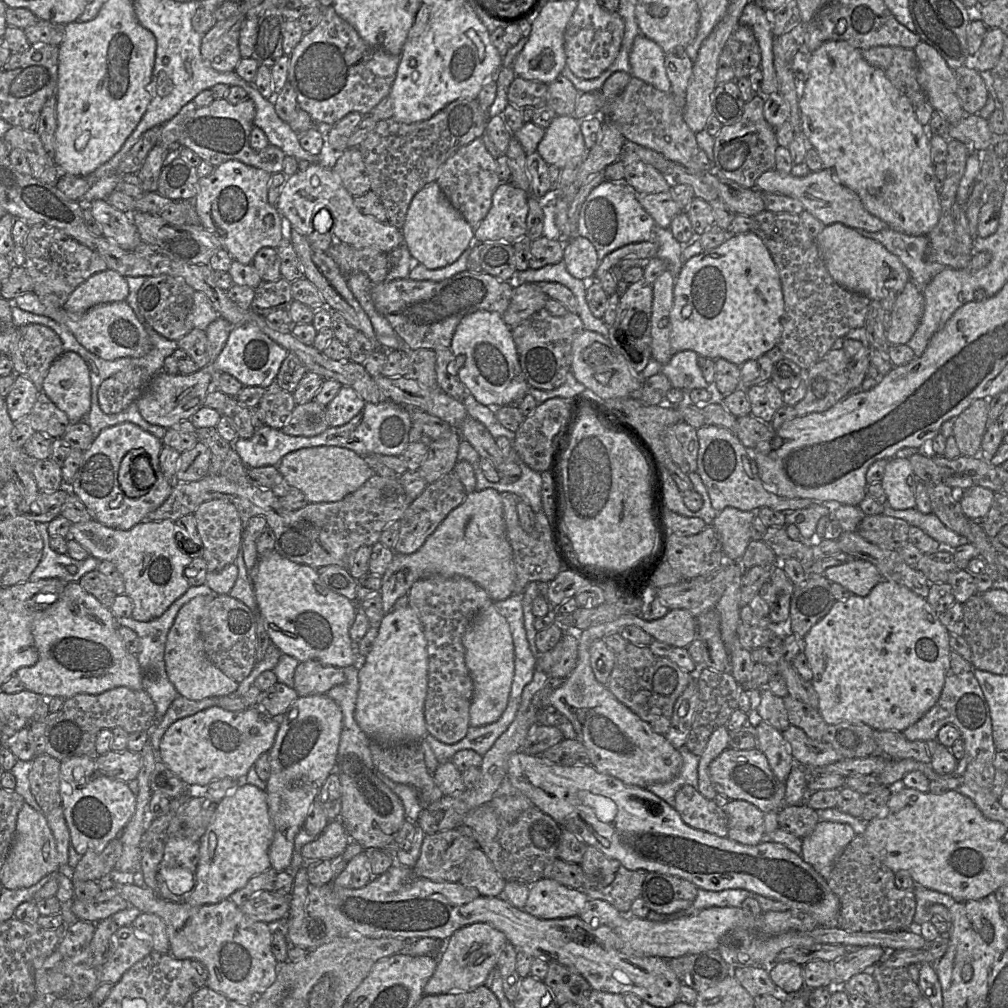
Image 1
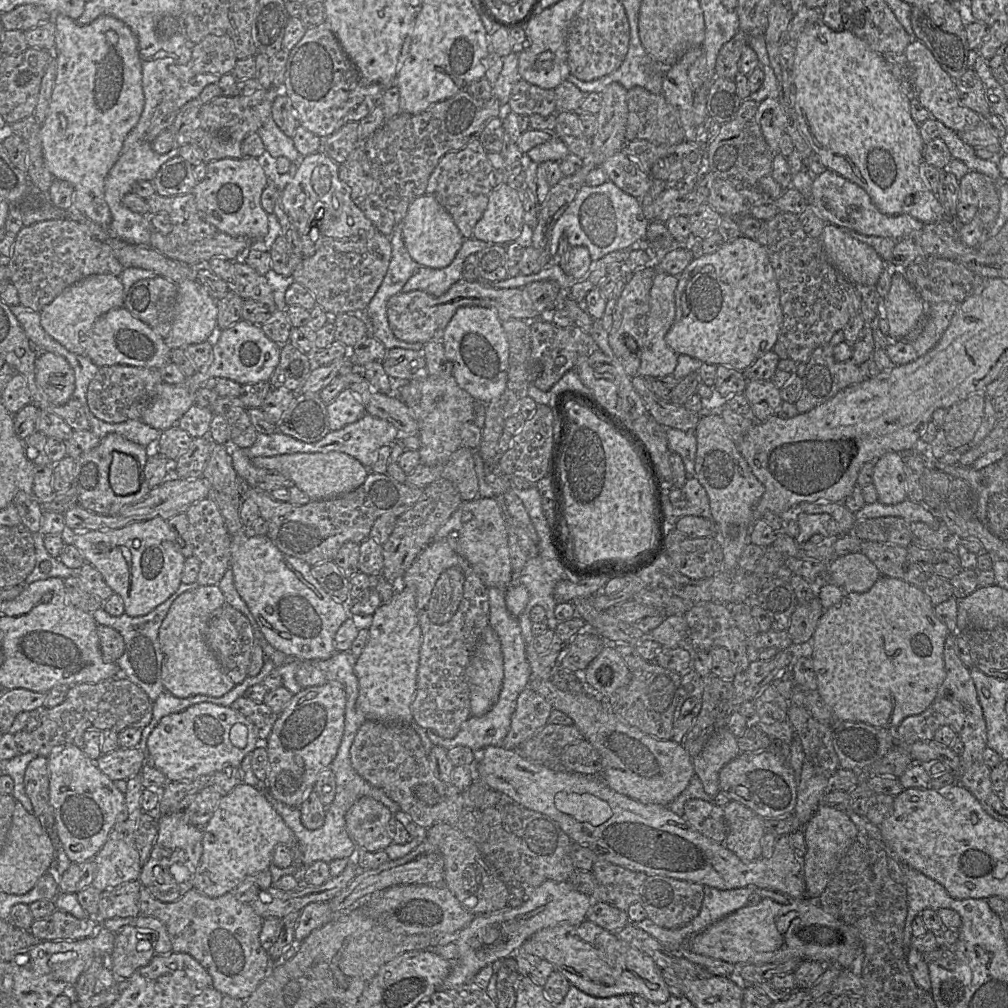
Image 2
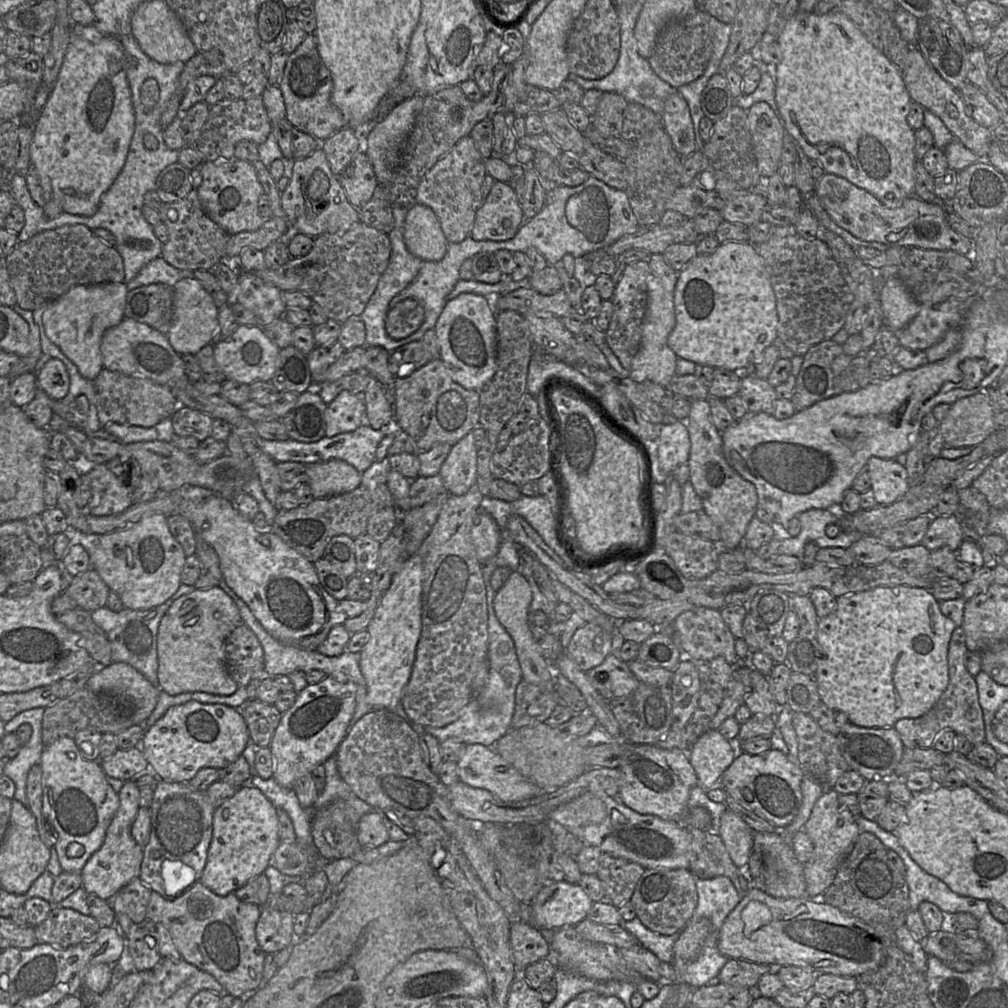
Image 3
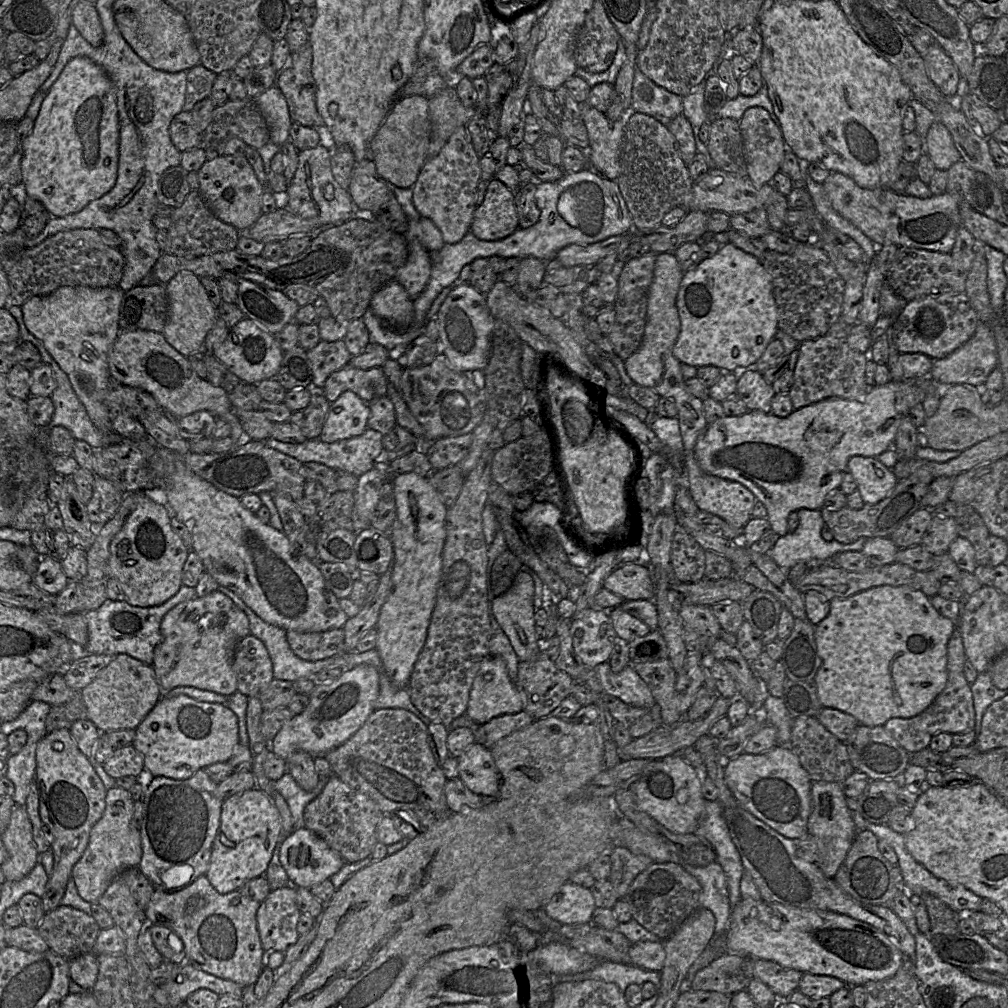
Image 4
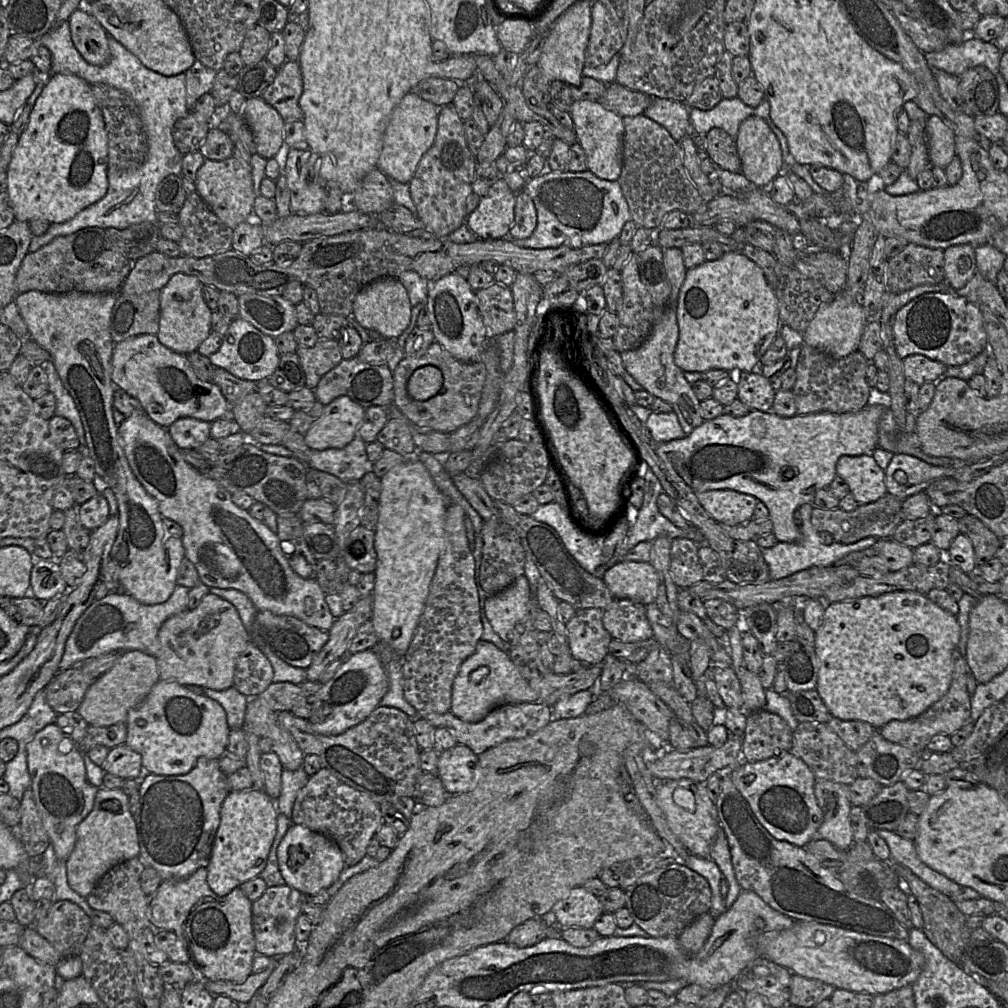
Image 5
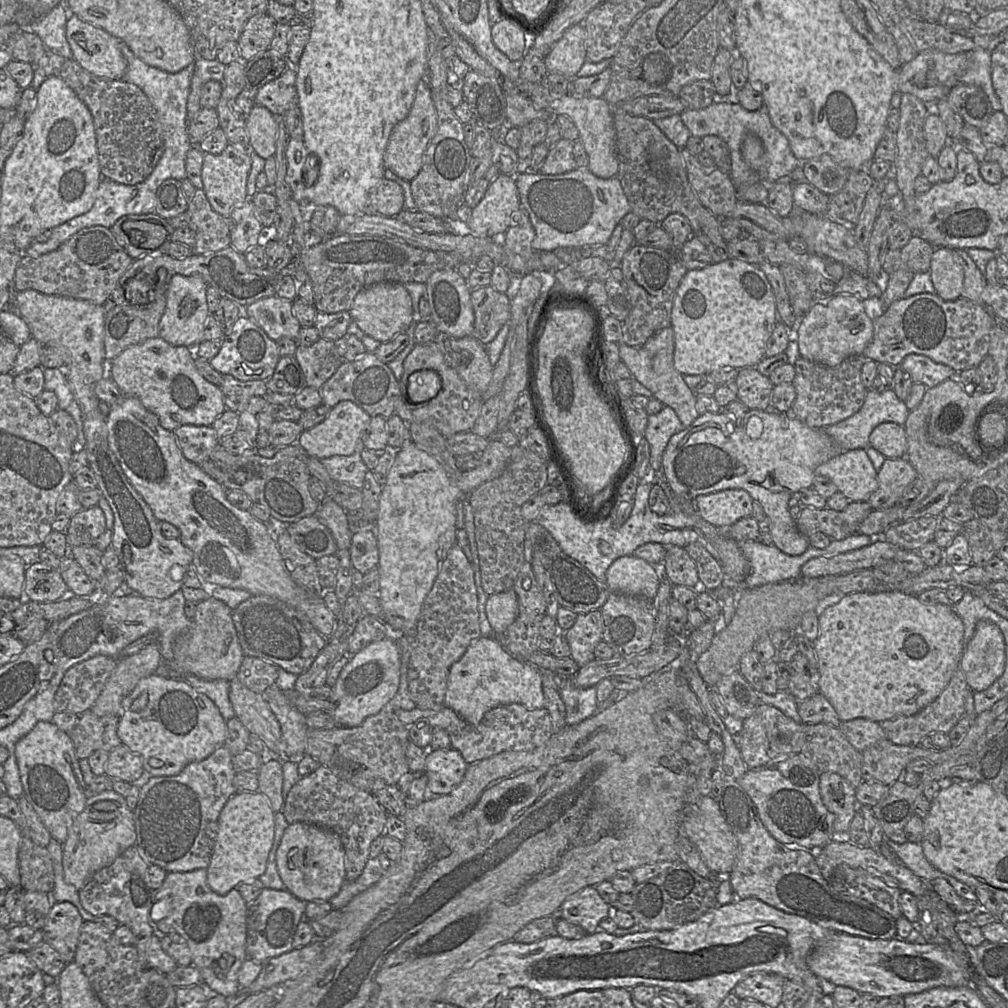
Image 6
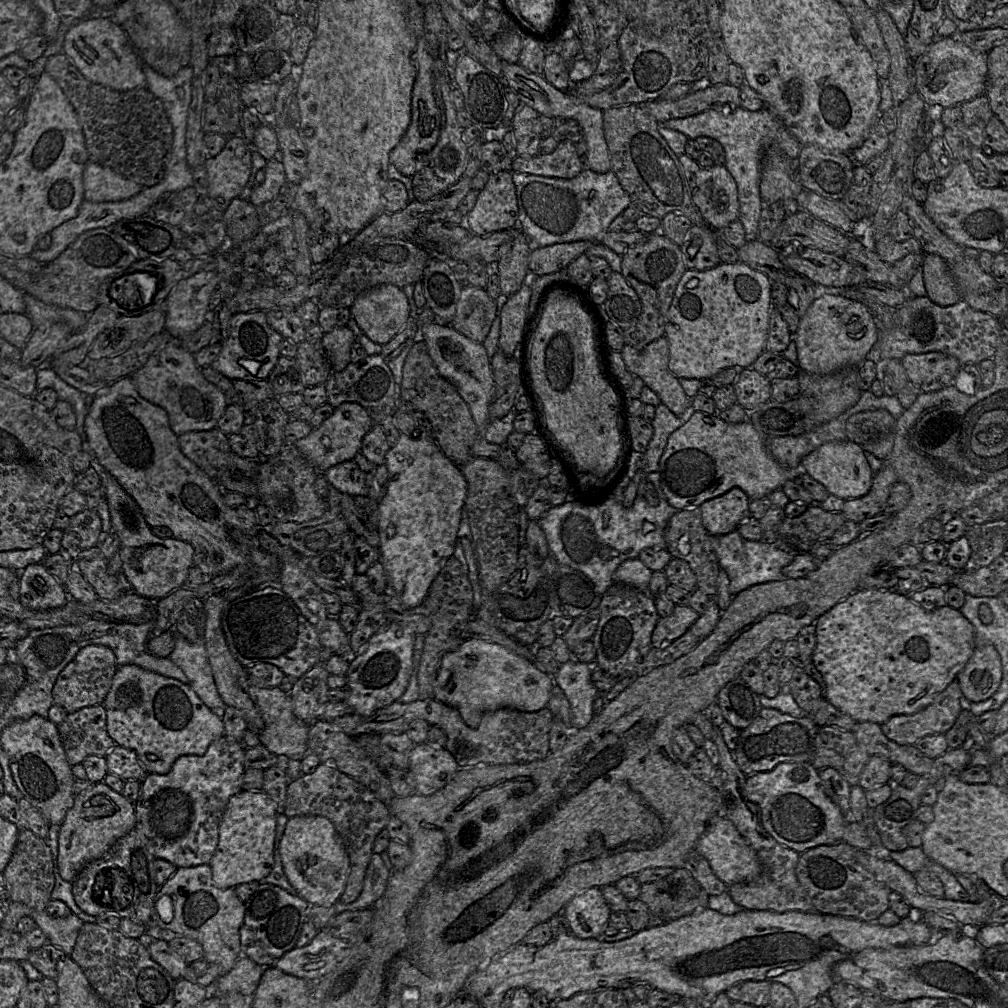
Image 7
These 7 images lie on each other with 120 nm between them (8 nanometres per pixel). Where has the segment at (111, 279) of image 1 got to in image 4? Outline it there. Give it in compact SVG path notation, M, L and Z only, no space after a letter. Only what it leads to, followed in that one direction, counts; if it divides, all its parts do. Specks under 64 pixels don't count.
M63 286L44 296L33 296L22 306L24 323L69 378L93 425L100 432L114 432L106 406L111 375L108 353L119 333L119 311L124 291L119 286L92 288Z

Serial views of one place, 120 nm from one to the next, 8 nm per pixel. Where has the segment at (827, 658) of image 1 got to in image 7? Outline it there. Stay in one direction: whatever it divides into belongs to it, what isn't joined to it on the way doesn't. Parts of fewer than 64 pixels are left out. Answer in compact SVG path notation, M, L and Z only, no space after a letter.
M857 590L820 616L815 625L816 644L811 661L820 672L825 683L825 699L856 722L873 722L881 725L895 715L915 714L933 702L964 668L972 656L975 646L975 628L959 610L948 605L935 610L925 610L910 600L909 595L902 595L893 590Z

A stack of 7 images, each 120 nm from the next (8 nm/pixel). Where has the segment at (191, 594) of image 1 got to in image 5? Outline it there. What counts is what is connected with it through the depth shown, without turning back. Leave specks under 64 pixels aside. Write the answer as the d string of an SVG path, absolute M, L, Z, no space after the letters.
M177 584L169 599L155 605L142 604L129 594L117 593L95 600L76 621L65 643L59 671L109 652L138 650L156 657L160 649L159 629L168 618L187 610L188 592L188 587Z

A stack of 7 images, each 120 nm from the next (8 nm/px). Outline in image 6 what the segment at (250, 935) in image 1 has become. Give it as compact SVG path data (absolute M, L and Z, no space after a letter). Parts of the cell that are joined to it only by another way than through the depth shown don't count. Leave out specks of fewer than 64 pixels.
M207 869L188 872L168 872L162 886L152 892L154 902L150 918L156 928L165 933L178 933L192 954L192 965L201 973L202 984L209 993L236 997L240 992L238 973L248 957L247 917L248 904L238 889L218 895L207 885Z

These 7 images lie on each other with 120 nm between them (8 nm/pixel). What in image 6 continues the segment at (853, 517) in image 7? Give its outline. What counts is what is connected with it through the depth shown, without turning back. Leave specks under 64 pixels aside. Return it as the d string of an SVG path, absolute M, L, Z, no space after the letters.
M886 458L877 473L878 488L869 497L873 510L883 510L898 505L905 488L918 478L918 473L906 458Z

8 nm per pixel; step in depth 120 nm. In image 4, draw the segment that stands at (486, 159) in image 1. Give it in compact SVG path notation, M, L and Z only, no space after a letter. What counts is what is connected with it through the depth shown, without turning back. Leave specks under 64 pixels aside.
M466 126L458 127L441 151L424 163L413 185L413 204L422 217L429 218L441 231L445 243L459 242L470 231L477 208L481 181L480 158Z

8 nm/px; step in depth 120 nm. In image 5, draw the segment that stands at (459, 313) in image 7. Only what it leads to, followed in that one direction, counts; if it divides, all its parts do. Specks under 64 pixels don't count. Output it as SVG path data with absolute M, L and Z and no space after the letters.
M494 281L475 295L488 340L514 329L516 314L510 287Z

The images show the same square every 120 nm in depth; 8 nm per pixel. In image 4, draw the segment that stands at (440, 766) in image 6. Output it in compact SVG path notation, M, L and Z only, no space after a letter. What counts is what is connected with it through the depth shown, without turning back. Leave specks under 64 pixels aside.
M473 743L457 758L458 778L474 794L497 797L501 775L490 749Z

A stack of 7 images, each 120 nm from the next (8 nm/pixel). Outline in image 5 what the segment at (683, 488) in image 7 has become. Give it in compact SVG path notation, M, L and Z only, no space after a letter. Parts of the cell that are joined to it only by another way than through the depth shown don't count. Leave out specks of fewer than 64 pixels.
M874 394L872 403L861 410L842 414L819 412L781 417L773 411L759 410L751 410L742 417L722 414L705 420L684 438L656 444L656 454L672 478L693 491L729 489L754 496L767 507L778 542L798 543L802 533L793 519L795 510L803 504L812 504L816 492L828 488L837 476L836 464L841 456L871 454L878 447L879 421L887 408L881 398Z

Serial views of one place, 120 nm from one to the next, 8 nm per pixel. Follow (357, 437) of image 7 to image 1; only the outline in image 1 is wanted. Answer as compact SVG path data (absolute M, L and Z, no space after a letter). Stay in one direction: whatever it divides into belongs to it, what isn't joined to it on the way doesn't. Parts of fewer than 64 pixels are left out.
M341 386L335 397L325 406L330 427L348 423L364 407L364 400L349 386Z

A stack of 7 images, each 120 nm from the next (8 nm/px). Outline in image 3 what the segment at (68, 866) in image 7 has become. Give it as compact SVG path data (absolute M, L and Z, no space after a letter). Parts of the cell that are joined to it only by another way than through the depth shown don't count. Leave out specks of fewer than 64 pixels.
M125 781L118 793L120 805L109 827L102 846L92 854L81 870L82 887L87 894L108 900L132 880L139 878L143 859L143 848L131 835L131 826L139 807L140 789L132 782Z

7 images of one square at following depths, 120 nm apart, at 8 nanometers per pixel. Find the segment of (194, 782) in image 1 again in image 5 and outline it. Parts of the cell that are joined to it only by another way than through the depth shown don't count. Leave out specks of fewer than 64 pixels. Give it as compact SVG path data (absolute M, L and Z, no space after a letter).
M159 680L146 699L128 712L125 745L141 755L150 774L176 776L189 773L201 759L220 759L228 745L230 728L223 707L174 681Z

